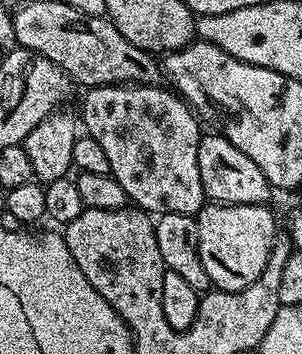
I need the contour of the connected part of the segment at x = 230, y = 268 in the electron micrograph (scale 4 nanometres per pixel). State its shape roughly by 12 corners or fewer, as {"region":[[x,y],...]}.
{"region":[[207,203],[200,262],[215,289],[239,292],[276,239],[265,204]]}

